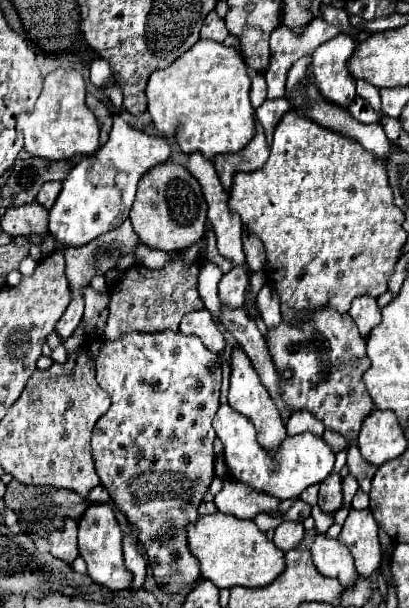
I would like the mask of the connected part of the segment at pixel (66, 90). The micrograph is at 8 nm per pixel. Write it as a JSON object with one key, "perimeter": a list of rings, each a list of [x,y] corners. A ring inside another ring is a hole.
{"perimeter":[[[71,67],[51,71],[45,77],[35,107],[17,117],[17,129],[25,137],[25,151],[33,157],[59,161],[71,159],[73,155],[91,155],[99,147],[99,129],[95,115],[85,105],[85,81],[81,73]]]}

